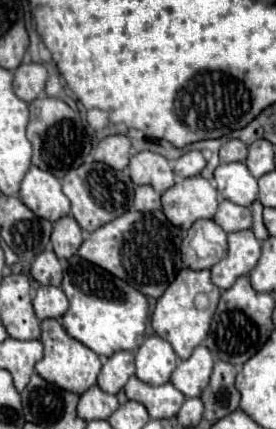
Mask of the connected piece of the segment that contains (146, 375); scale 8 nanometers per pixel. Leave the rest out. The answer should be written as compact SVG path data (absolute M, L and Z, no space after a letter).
M156 334L146 338L144 344L136 350L136 376L150 386L166 384L176 364L176 352L166 340Z

